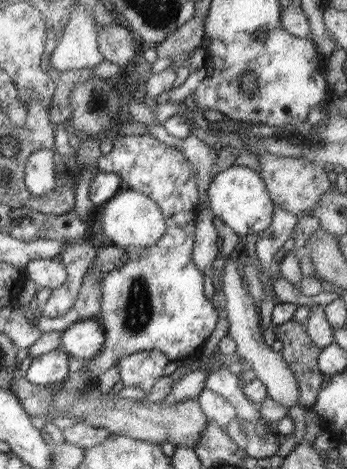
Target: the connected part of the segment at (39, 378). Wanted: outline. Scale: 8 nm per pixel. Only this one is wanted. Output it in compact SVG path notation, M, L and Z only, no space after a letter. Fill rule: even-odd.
M55 348L32 360L27 370L26 379L41 386L57 385L69 376L67 361L68 354L61 348Z

